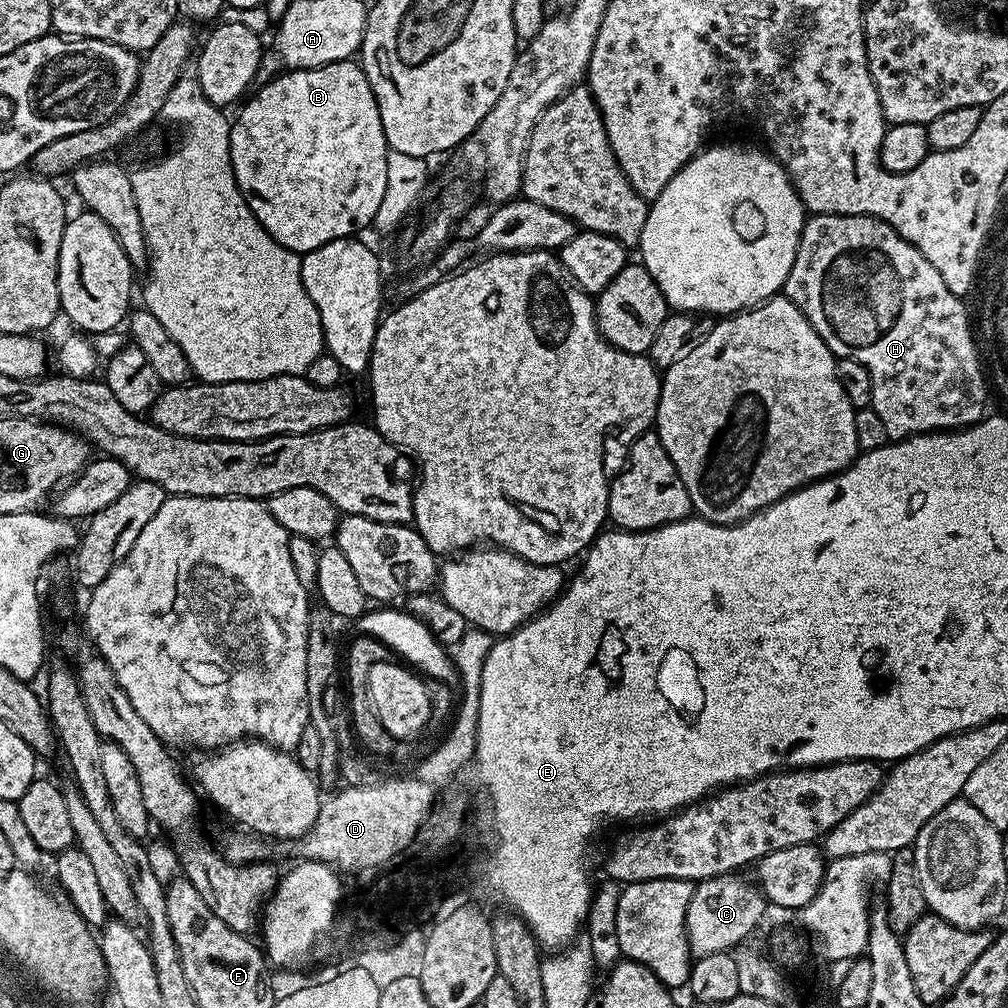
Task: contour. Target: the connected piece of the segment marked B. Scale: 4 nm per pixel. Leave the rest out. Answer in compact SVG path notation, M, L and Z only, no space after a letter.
M339 60L333 64L323 64L321 68L288 70L277 76L275 80L259 85L247 100L248 105L241 110L240 117L231 121L230 158L240 193L246 198L254 218L258 218L258 222L270 234L270 238L274 238L274 242L278 242L294 253L303 254L317 250L318 247L325 246L326 242L332 242L334 239L355 237L364 227L367 229L372 223L374 214L378 214L378 206L382 206L382 194L386 194L386 158L390 149L382 130L378 102L374 98L363 67L352 60Z

